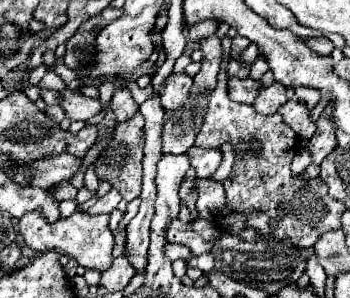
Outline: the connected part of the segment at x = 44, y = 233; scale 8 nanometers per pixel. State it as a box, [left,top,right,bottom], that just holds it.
[19,210,113,270]

